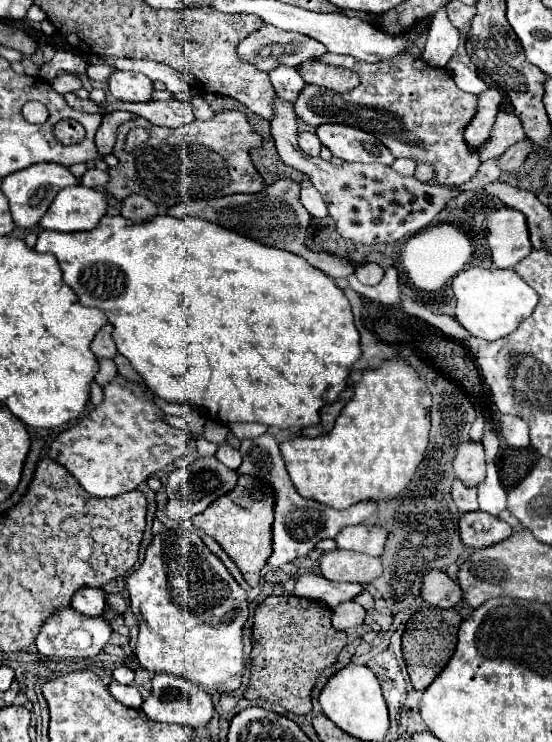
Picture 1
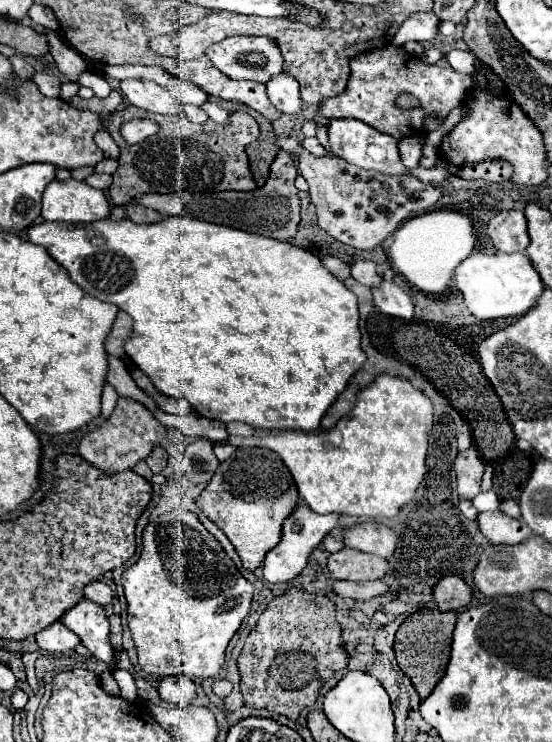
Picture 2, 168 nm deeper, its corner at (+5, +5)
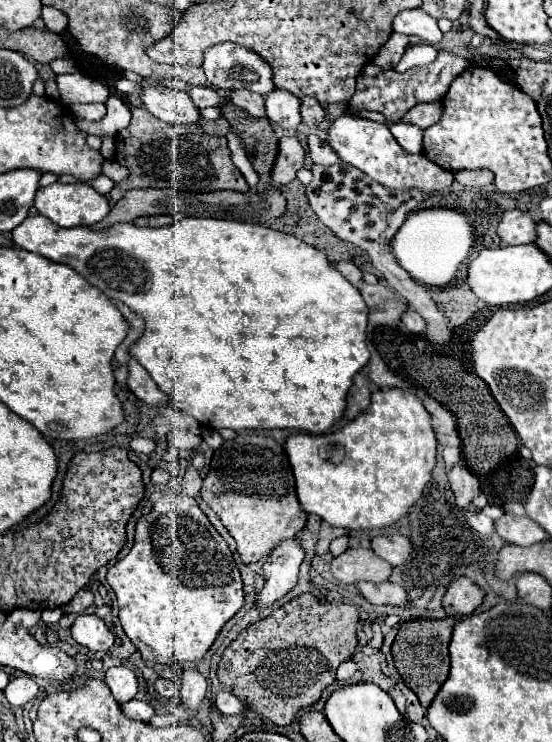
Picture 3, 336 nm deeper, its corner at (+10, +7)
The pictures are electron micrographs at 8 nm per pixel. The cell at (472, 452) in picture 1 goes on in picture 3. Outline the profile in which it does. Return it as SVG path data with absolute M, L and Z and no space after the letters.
M456 464L450 472L448 472L448 482L450 482L450 488L454 492L454 498L456 498L456 506L466 510L472 502L474 496L480 494L480 482L478 478L462 464Z

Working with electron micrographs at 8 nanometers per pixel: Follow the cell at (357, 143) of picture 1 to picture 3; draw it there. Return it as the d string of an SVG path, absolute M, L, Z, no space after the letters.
M344 114L328 130L328 144L334 148L334 152L346 164L362 170L374 182L378 182L386 188L398 188L398 190L418 188L424 194L428 194L428 192L446 190L454 182L454 174L450 170L438 168L438 164L428 160L424 154L404 152L404 148L394 140L388 126L380 124L380 122L358 118L352 114Z

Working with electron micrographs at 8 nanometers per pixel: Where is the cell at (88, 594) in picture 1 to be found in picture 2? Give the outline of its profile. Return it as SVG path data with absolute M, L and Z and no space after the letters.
M83 598L71 610L67 610L67 614L63 614L61 622L81 638L97 660L111 664L115 650L109 644L109 620L101 604Z

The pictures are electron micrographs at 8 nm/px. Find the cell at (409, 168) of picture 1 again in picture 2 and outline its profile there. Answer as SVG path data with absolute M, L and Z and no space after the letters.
M405 138L403 142L399 142L399 154L401 154L401 162L405 168L413 170L421 158L421 148L423 148L423 138Z

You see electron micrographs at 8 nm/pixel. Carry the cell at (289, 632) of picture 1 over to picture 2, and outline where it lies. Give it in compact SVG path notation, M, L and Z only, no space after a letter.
M301 588L285 590L281 596L273 598L263 614L259 616L259 622L249 632L247 642L241 650L241 656L237 660L239 676L241 676L241 694L245 700L245 706L249 708L267 708L273 714L283 714L291 720L297 720L303 708L311 708L317 700L319 688L337 672L347 666L347 652L341 640L341 624L335 618L335 602L327 596L309 594Z

